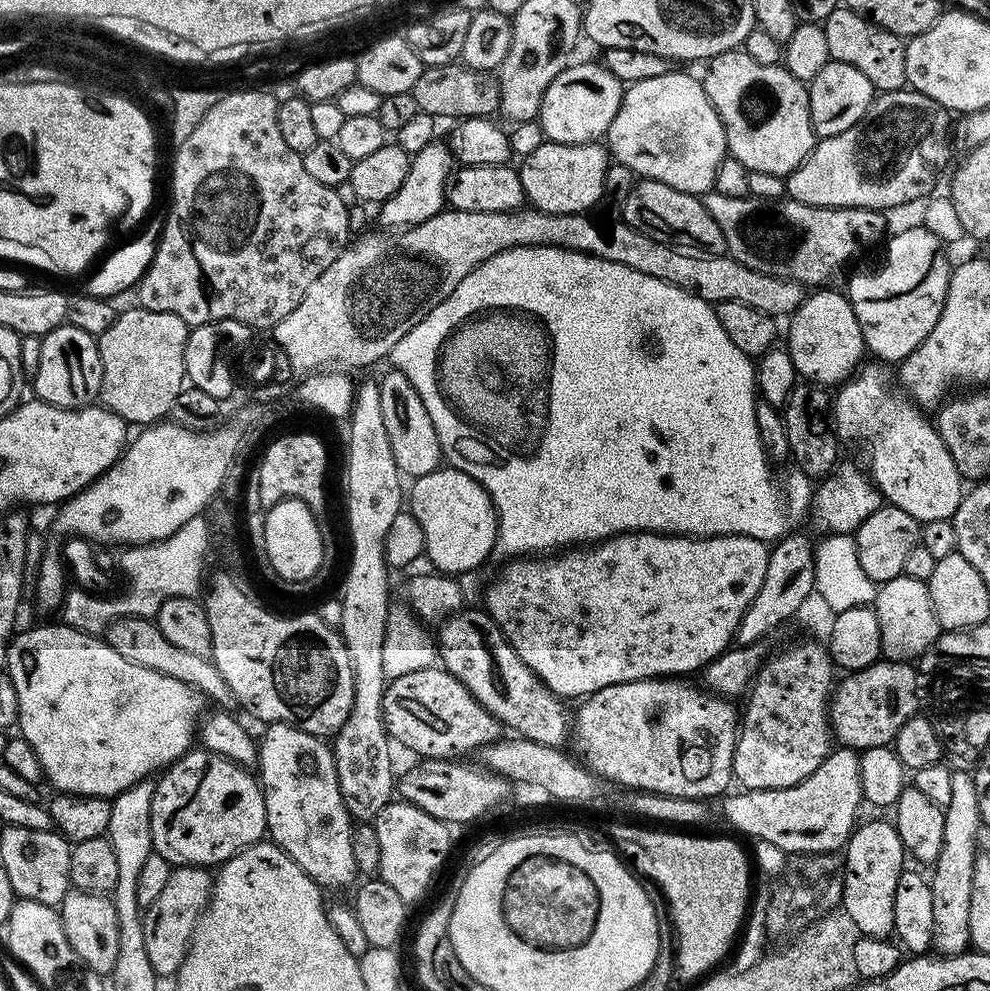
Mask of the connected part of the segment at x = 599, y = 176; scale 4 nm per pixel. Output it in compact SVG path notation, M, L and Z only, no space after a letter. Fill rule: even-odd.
M548 140L534 154L519 161L520 185L525 201L546 214L584 214L595 209L602 198L610 153L603 143L559 144Z

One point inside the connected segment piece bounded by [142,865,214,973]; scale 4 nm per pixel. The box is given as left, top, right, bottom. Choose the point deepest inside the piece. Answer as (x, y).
(173, 916)

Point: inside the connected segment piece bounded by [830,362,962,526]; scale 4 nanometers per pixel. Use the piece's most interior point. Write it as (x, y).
(911, 468)

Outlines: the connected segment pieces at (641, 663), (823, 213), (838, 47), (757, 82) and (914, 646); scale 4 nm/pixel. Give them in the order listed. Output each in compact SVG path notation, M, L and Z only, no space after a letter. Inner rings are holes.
M622 532L622 533L620 533L620 535L619 535L619 536L610 536L610 537L608 537L608 539L607 539L607 540L602 540L602 541L599 541L599 543L597 543L597 544L596 544L596 545L595 545L595 547L592 547L592 546L576 546L576 547L573 547L573 548L572 548L572 549L571 549L571 550L564 550L564 551L561 551L561 552L560 552L560 553L559 553L559 554L548 554L548 555L545 555L545 556L544 556L544 557L543 557L543 558L516 558L516 559L513 559L513 560L512 560L512 561L511 561L511 563L509 563L509 564L512 564L512 565L510 565L510 566L509 566L509 568L508 568L508 569L506 569L506 570L505 570L505 572L504 572L504 576L505 576L505 578L506 578L506 579L508 579L508 580L500 580L500 581L498 581L498 582L497 582L497 584L492 584L492 585L490 585L490 586L489 586L489 588L488 588L488 605L486 605L486 611L487 611L487 613L488 613L488 615L489 615L489 616L491 616L491 617L492 617L492 619L493 619L493 620L495 620L495 621L496 621L496 623L497 623L497 624L499 624L499 625L500 625L500 629L502 629L502 630L503 630L503 631L504 631L504 637L506 637L506 638L507 638L507 640L508 640L508 641L510 641L510 643L512 643L512 649L513 649L513 650L514 650L514 651L516 651L516 653L517 653L517 654L518 654L518 658L522 658L522 662L526 662L526 666L530 666L530 670L531 670L531 671L532 671L532 673L534 673L534 675L536 675L536 676L537 676L537 678L538 678L538 679L540 679L540 681L541 681L541 682L542 682L542 683L544 683L544 684L545 684L545 685L546 685L546 686L547 686L547 687L548 687L548 689L549 689L549 690L550 690L550 691L552 691L552 693L554 693L554 695L556 695L556 696L558 696L558 697L561 697L561 698L569 698L569 697L568 697L568 696L576 696L576 697L575 697L575 698L583 698L583 697L585 697L585 696L591 696L591 695L592 695L592 693L594 693L594 692L597 692L597 691L598 691L598 690L602 690L602 689L603 689L603 688L605 688L605 687L606 687L606 686L614 686L614 685L615 685L615 684L621 684L621 683L622 683L622 682L630 682L630 681L631 681L631 680L651 680L651 679L653 679L653 678L676 678L676 677L679 677L679 676L680 676L680 675L681 675L681 674L688 674L688 673L684 673L684 672L696 672L696 673L699 673L699 672L700 672L700 671L701 671L701 669L703 669L703 667L704 667L704 665L706 665L706 664L708 664L708 663L709 663L709 662L711 662L711 661L712 661L712 660L716 660L716 659L718 659L718 658L719 658L719 657L720 657L720 656L721 656L721 654L722 654L722 653L723 653L723 652L727 652L727 651L728 651L728 649L729 649L729 647L730 647L730 645L731 645L731 644L732 644L732 643L733 643L733 641L735 641L735 639L736 639L736 631L737 631L737 630L738 630L738 629L739 629L739 628L740 628L740 623L741 623L741 622L742 622L742 618L743 618L743 617L744 617L744 612L745 612L745 611L747 611L747 609L748 609L748 607L749 607L749 606L751 606L751 604L752 604L752 603L753 603L753 602L754 602L754 598L755 598L755 597L756 597L756 595L757 595L757 594L758 594L758 590L759 590L759 589L760 589L760 587L761 587L761 586L762 586L762 582L763 582L763 581L764 581L764 579L765 579L765 578L766 578L766 566L767 566L767 565L768 565L768 554L769 554L769 551L770 551L770 548L769 548L769 545L768 545L768 544L767 544L767 543L765 543L765 541L763 541L763 540L755 540L755 539L754 539L754 538L750 538L750 537L749 537L749 536L706 536L706 537L703 537L703 538L693 538L693 537L691 537L691 536L674 536L674 535L671 535L671 534L661 534L661 533L659 533L659 532Z
M715 190L703 193L702 199L710 218L718 222L718 230L722 230L726 238L727 255L742 266L750 266L750 270L771 276L787 276L805 286L827 285L824 283L834 279L867 244L879 245L886 236L885 213L874 208L819 208L787 198L762 200L751 194L730 198L730 194Z
M837 6L830 14L830 18L824 20L822 27L826 34L826 42L830 46L831 59L842 62L846 66L854 66L854 70L862 70L862 74L866 74L866 78L870 78L873 89L877 93L897 92L899 88L907 85L906 50L908 45L905 37L894 34L890 30L870 22L865 16L859 16L854 10L843 6Z
M733 50L715 56L707 61L705 68L708 69L705 70L704 76L702 75L702 83L724 127L731 159L742 162L742 166L746 166L749 172L788 177L811 154L818 139L812 128L805 81L794 78L794 74L790 74L787 68L780 64L762 66L762 62L754 62L754 58L750 58L750 54L743 50Z
M901 574L898 578L879 585L874 607L882 638L880 651L885 660L912 662L915 661L915 656L923 657L942 631L930 602L927 583L913 576Z

